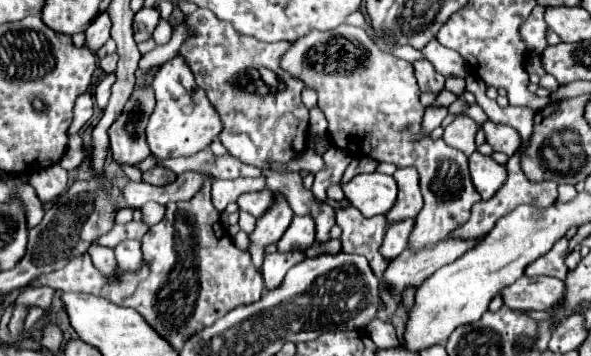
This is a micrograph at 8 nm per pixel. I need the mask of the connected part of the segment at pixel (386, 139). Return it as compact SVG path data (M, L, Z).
M340 24L334 30L326 32L310 32L304 38L292 42L290 50L280 58L282 70L294 74L294 78L302 80L304 86L314 88L318 94L318 106L328 120L328 136L336 148L344 148L354 156L370 156L376 162L392 162L398 168L414 166L420 176L420 188L424 196L424 208L414 220L414 228L410 234L408 248L422 250L428 248L442 238L446 238L452 230L462 226L468 220L470 208L480 200L468 172L468 158L460 150L448 146L442 138L432 140L430 134L422 132L422 116L424 106L420 104L420 90L414 78L414 68L410 62L392 56L378 48L376 40L358 26Z

